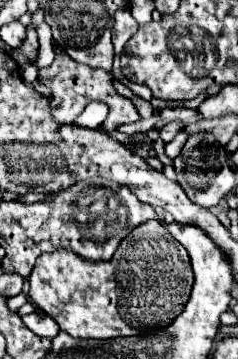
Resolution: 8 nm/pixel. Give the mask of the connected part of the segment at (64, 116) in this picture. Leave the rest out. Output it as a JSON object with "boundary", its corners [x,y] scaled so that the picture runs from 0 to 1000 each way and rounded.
{"boundary":[[[235,148],[227,175],[210,187],[193,187],[193,192],[168,192],[160,226],[218,253],[210,304],[218,304],[227,331],[244,343],[261,343],[261,348],[311,343],[311,331],[353,309],[353,298],[378,281],[429,281],[429,287],[445,287],[462,298],[454,331],[420,354],[429,365],[479,365],[513,343],[555,343],[555,337],[580,337],[588,331],[588,320],[571,315],[555,281],[529,276],[529,270],[513,270],[513,265],[496,265],[479,253],[479,242],[471,242],[471,203],[445,203],[429,192],[395,192],[395,187],[319,175],[277,148]]]}

